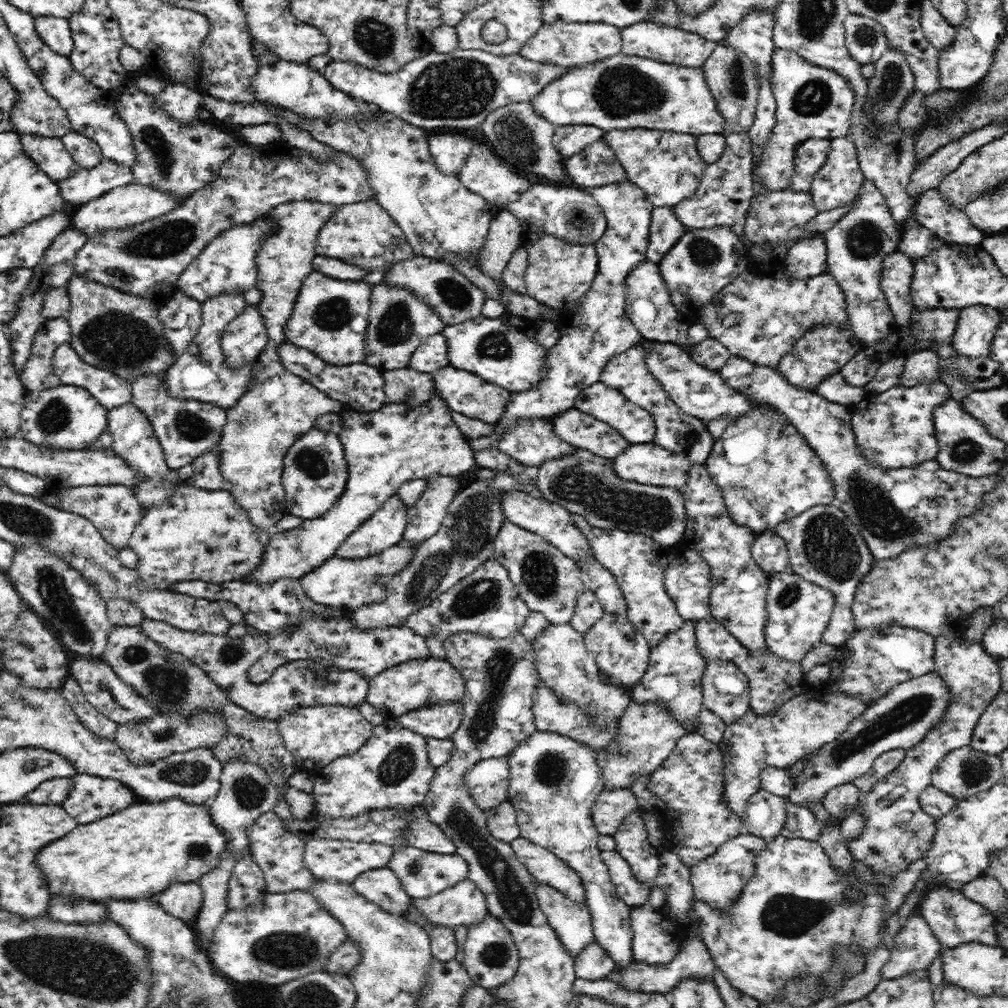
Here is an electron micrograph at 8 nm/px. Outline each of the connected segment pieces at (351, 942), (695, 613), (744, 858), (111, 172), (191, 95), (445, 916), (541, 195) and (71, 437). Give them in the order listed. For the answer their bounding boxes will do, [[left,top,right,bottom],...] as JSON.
[[323,937,362,977],[665,548,712,621],[690,830,766,908],[55,157,134,206],[156,82,202,123],[412,877,487,926],[503,182,606,244],[17,384,107,451]]

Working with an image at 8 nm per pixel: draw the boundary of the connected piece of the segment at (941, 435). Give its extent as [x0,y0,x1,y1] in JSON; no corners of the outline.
[934,398,1007,478]

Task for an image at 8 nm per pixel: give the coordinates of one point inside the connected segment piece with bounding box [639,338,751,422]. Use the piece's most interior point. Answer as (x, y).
(703, 393)

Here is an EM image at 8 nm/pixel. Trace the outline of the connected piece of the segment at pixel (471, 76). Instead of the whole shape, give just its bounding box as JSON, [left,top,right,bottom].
[324,46,564,132]

